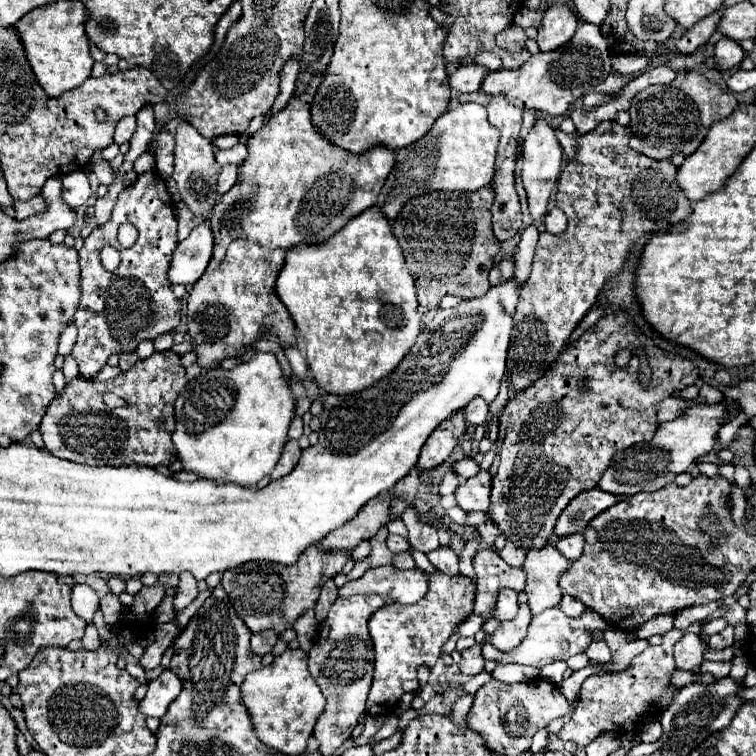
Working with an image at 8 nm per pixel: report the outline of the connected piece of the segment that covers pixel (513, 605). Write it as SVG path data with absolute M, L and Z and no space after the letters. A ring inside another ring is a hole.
M503 589L499 593L499 601L497 601L497 613L495 617L499 621L509 621L515 617L519 609L519 601L517 601L517 593L513 589Z

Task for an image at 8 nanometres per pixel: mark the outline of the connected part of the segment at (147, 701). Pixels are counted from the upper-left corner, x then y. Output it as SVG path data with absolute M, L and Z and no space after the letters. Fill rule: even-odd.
M165 669L157 679L149 681L149 689L145 699L139 703L139 711L151 717L163 717L167 707L173 699L177 699L181 691L181 679L171 671Z

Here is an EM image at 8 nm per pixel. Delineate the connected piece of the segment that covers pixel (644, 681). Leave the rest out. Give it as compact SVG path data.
M671 629L663 633L663 643L657 647L647 647L643 653L639 653L631 665L621 673L607 673L607 675L591 675L581 685L581 699L577 705L577 711L571 715L558 732L559 739L563 741L575 741L577 745L589 745L599 733L605 731L617 731L627 733L637 729L635 723L643 723L645 719L653 717L659 703L659 707L667 707L673 691L679 687L670 685L670 679L675 671L673 656L675 644L683 637L685 631Z

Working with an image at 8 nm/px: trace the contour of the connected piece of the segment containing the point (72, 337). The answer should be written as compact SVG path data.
M67 323L61 331L61 337L59 337L59 355L69 355L73 345L77 341L77 325L75 323Z

